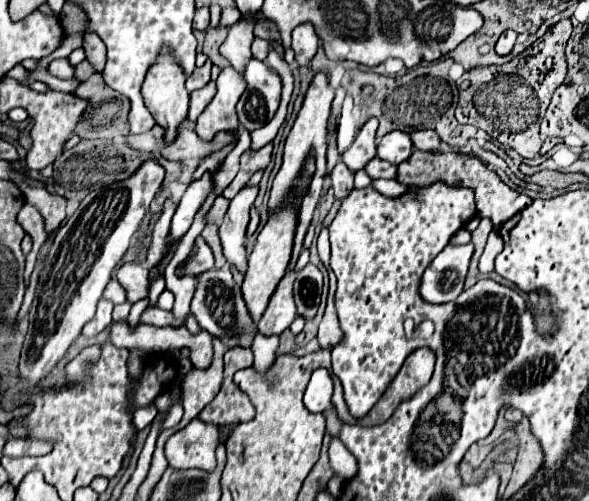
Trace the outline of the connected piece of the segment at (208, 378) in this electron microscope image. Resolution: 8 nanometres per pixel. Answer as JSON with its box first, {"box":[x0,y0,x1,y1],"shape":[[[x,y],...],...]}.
{"box":[177,337,226,429],"shape":[[[213,337],[214,356],[211,365],[207,369],[193,367],[181,377],[181,391],[183,391],[183,409],[185,417],[177,429],[181,429],[185,423],[197,417],[197,413],[211,403],[211,399],[217,395],[221,381],[223,381],[224,361],[223,356],[226,347],[222,340]]]}

